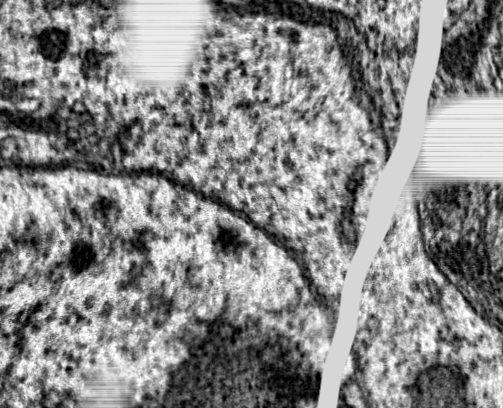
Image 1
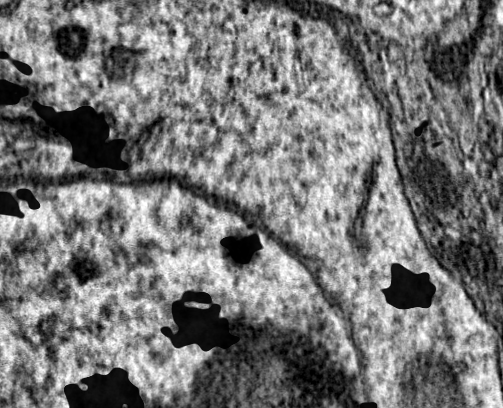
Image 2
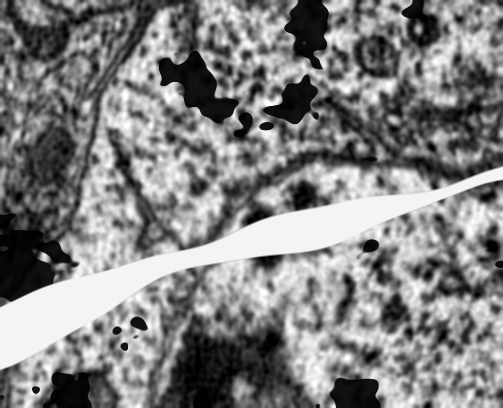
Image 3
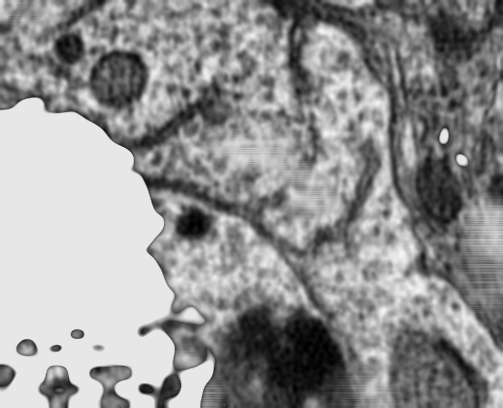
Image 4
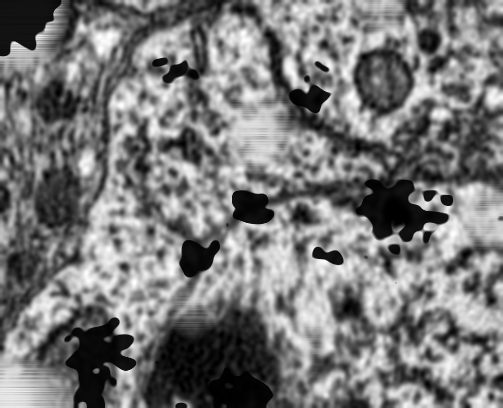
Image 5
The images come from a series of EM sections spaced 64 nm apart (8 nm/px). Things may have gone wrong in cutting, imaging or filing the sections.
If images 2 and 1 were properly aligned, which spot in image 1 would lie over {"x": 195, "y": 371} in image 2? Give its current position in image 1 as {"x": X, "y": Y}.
{"x": 169, "y": 372}

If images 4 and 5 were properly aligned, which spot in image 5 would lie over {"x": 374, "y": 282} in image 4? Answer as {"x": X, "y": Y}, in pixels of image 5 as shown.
{"x": 128, "y": 275}

